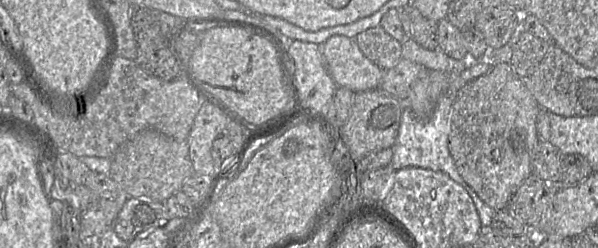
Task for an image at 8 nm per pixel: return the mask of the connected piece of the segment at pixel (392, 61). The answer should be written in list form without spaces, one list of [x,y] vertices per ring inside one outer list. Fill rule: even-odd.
[[[380,26],[359,33],[355,41],[362,53],[384,71],[394,67],[402,59],[402,43]]]

